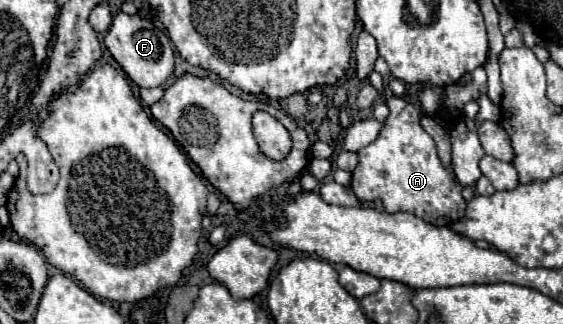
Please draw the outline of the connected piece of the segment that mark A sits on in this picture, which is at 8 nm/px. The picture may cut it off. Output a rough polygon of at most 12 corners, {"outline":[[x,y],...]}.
{"outline":[[387,100],[357,152],[353,192],[433,226],[465,214],[419,110]]}

